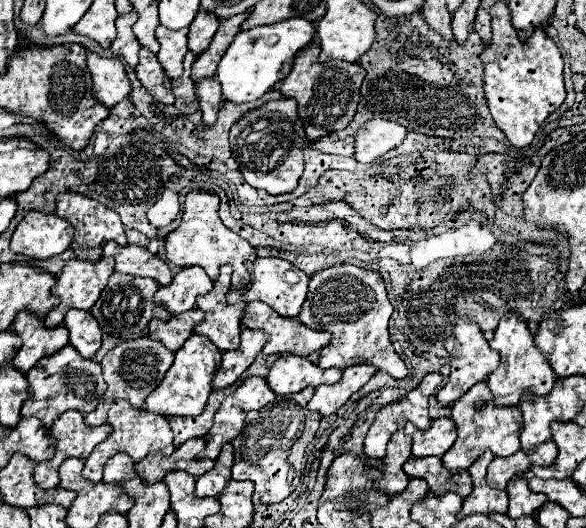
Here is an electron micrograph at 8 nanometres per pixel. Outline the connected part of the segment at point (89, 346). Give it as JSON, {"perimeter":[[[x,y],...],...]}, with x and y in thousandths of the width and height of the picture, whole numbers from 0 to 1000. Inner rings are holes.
{"perimeter":[[[123,585],[109,600],[109,619],[119,627],[119,653],[147,680],[157,680],[174,650],[174,627],[154,589]]]}

